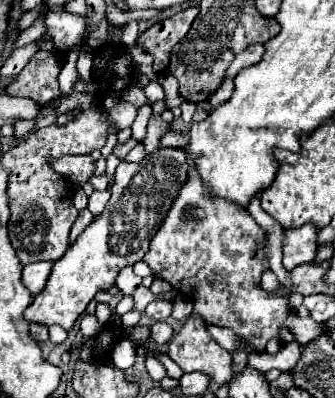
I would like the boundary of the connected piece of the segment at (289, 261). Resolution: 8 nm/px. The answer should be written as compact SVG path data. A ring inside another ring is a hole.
M310 223L298 229L286 231L286 241L284 241L284 259L282 265L292 271L298 265L310 263L316 255L316 233L318 229L312 227Z

